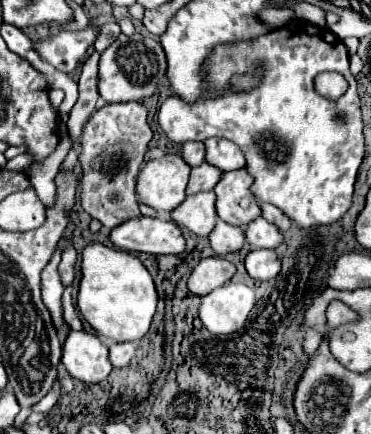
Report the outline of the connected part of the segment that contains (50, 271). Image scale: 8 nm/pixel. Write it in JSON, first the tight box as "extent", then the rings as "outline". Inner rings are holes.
{"extent":[42,257,70,335],"outline":[[[52,257],[50,263],[46,265],[46,269],[42,271],[42,299],[54,317],[54,325],[58,327],[58,333],[66,335],[70,329],[64,325],[64,319],[62,319],[60,297],[62,297],[64,287],[58,279],[58,271],[56,271],[58,263],[60,263],[60,257]]]}

